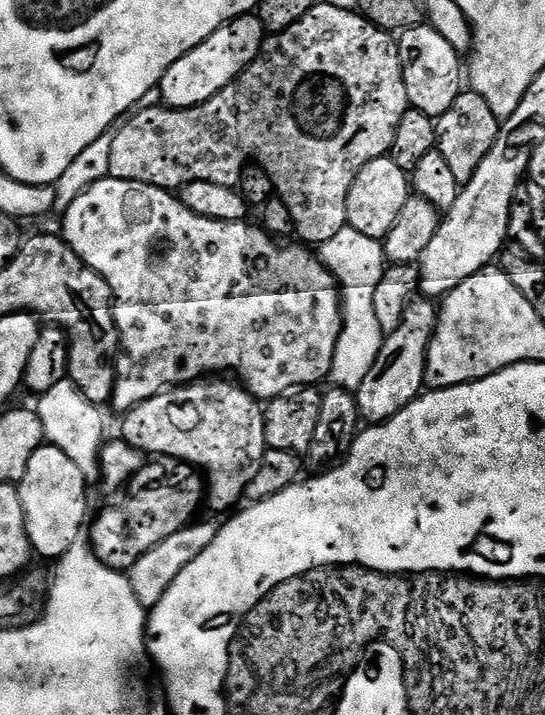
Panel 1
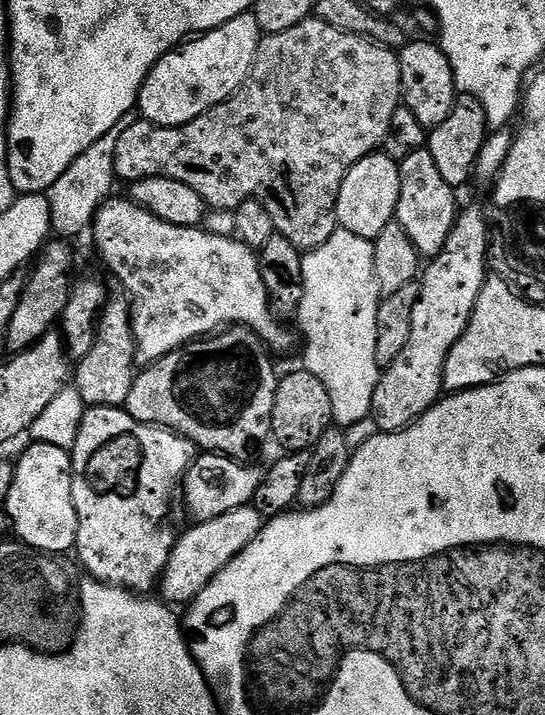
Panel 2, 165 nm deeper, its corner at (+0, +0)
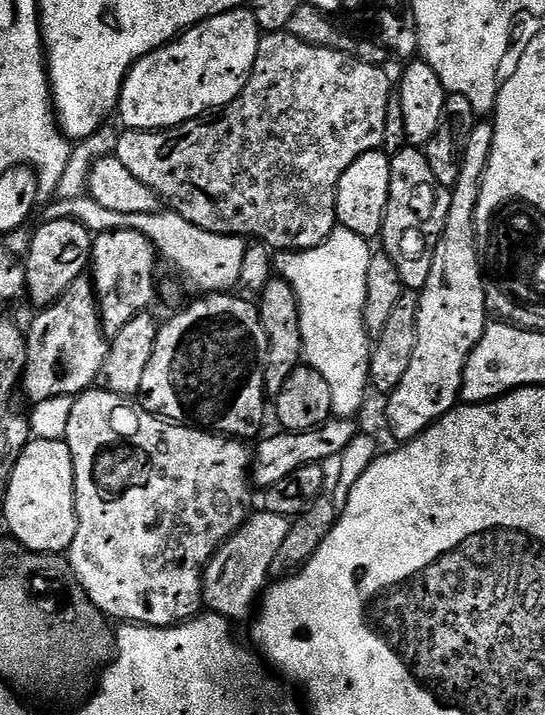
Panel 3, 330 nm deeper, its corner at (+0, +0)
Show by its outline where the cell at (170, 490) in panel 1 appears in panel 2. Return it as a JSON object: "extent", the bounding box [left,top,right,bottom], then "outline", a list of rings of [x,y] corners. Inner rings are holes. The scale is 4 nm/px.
{"extent":[182,451,264,521],"outline":[[[201,451],[184,476],[182,500],[188,507],[193,521],[222,518],[222,514],[230,514],[230,510],[249,507],[258,494],[258,486],[262,486],[264,472],[252,464],[244,464],[243,459],[224,456],[220,452]]]}

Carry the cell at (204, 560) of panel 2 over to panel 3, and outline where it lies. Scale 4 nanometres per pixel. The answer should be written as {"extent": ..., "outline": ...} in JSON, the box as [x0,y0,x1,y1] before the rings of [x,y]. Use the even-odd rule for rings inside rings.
{"extent":[203,510,289,622],"outline":[[[263,510],[249,515],[247,522],[217,550],[212,561],[204,567],[203,607],[209,612],[217,612],[230,622],[247,621],[253,615],[262,593],[269,587],[268,575],[273,575],[276,555],[286,542],[289,527],[287,516]]]}

